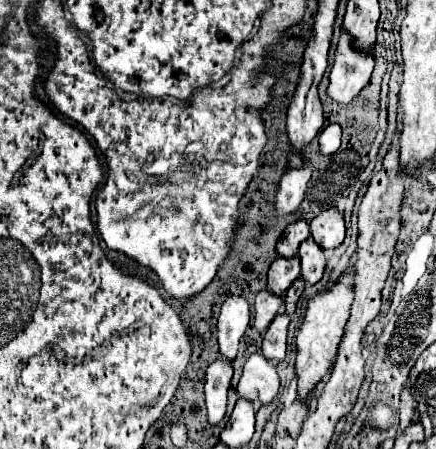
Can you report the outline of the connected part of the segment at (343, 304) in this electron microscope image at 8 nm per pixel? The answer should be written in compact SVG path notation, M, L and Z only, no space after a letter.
M349 263L349 267L341 273L341 277L329 289L317 293L307 305L305 321L297 333L297 363L295 363L301 397L313 393L317 389L317 383L321 383L323 377L329 373L339 341L345 333L345 323L349 319L349 309L353 303L353 283L355 283L355 271L353 265Z

